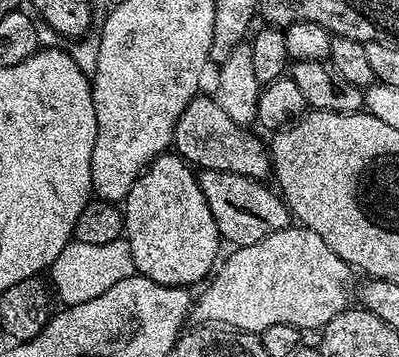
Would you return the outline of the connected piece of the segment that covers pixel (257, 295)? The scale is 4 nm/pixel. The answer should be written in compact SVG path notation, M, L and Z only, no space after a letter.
M288 227L281 231L273 231L273 235L265 235L265 239L257 243L241 245L230 251L232 253L222 258L213 276L202 286L203 294L194 298L193 317L196 317L196 322L238 329L256 335L261 335L269 327L277 327L277 323L291 325L300 331L319 331L329 323L329 319L333 319L349 307L347 284L351 281L351 273L353 274L352 266L342 261L325 243L325 239L317 235L317 231Z

